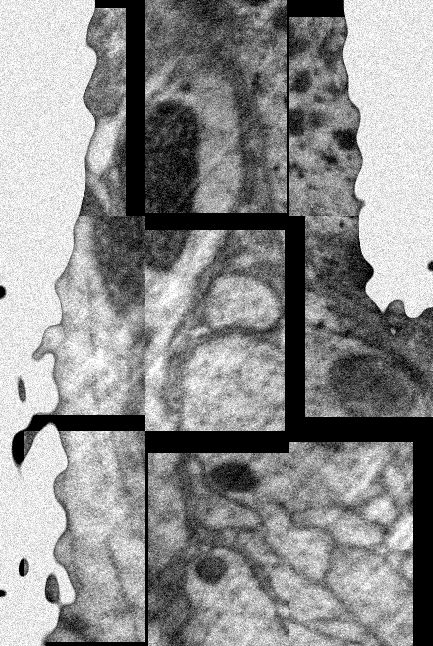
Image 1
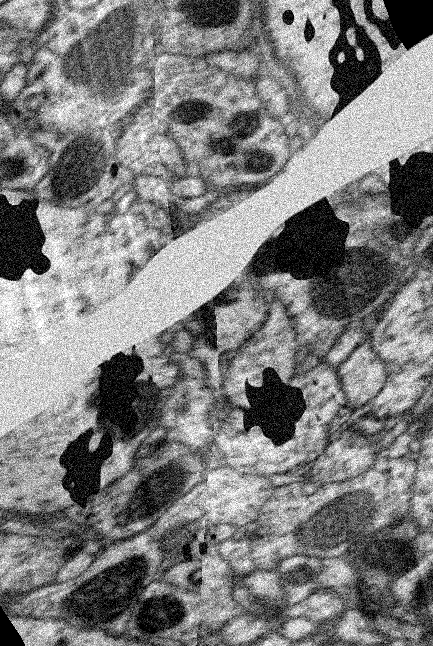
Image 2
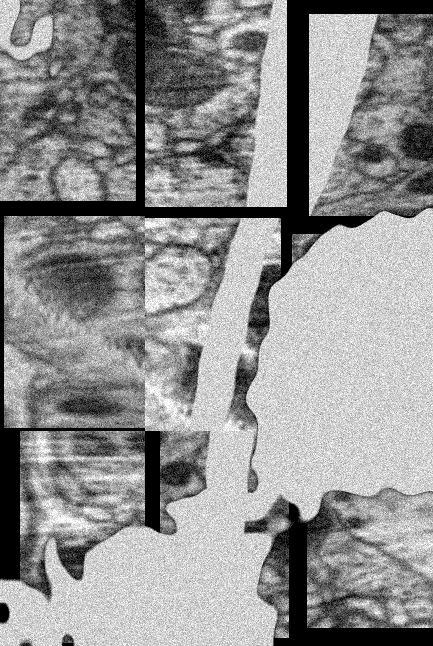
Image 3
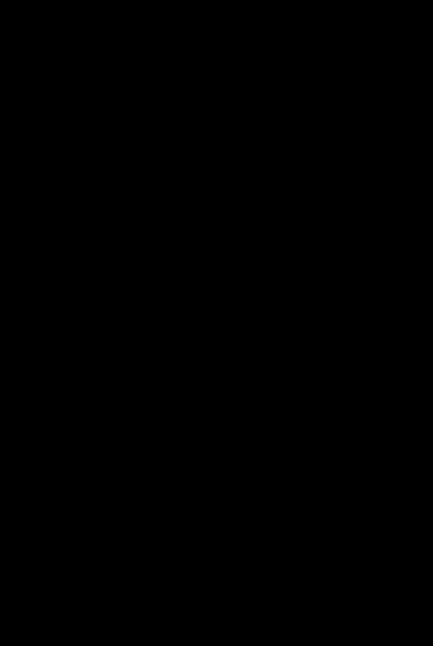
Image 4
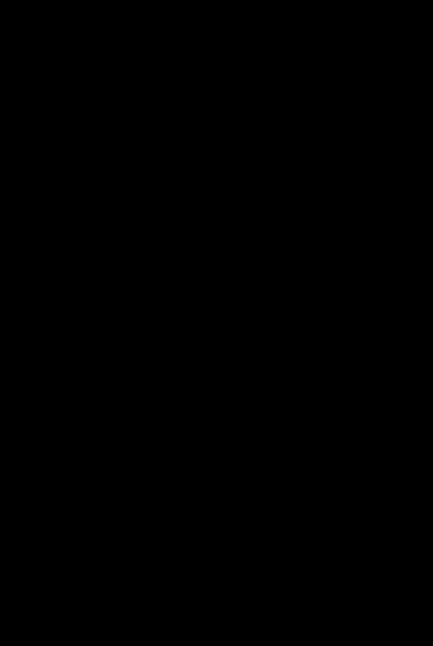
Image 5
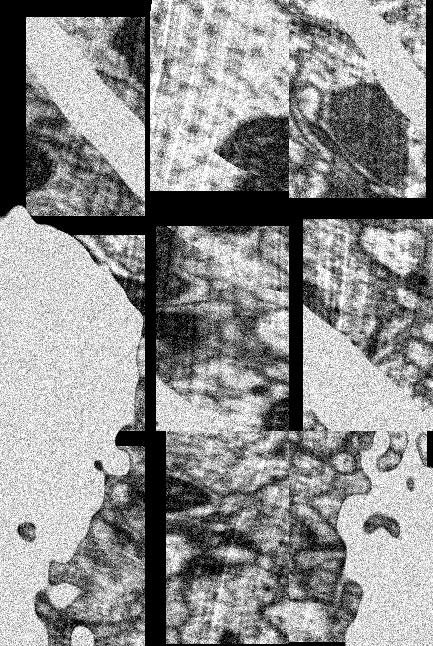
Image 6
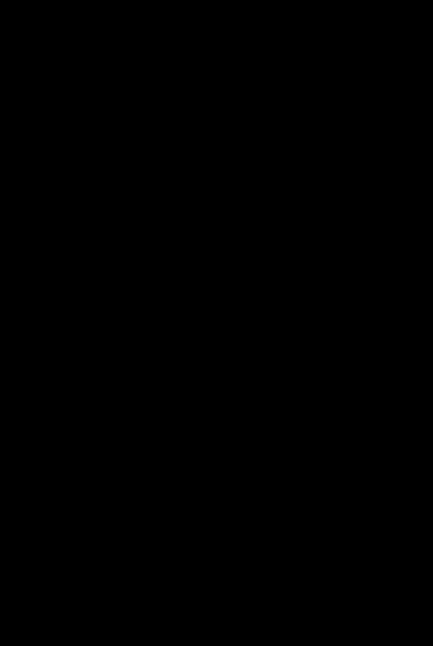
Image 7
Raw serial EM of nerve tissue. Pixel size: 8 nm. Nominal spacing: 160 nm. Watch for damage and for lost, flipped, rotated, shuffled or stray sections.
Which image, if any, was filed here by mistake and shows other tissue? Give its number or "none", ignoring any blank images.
1

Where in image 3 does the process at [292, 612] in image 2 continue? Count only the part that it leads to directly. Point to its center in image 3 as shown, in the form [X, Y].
[219, 11]

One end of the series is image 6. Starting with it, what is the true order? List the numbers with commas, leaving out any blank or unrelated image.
6, 3, 2

